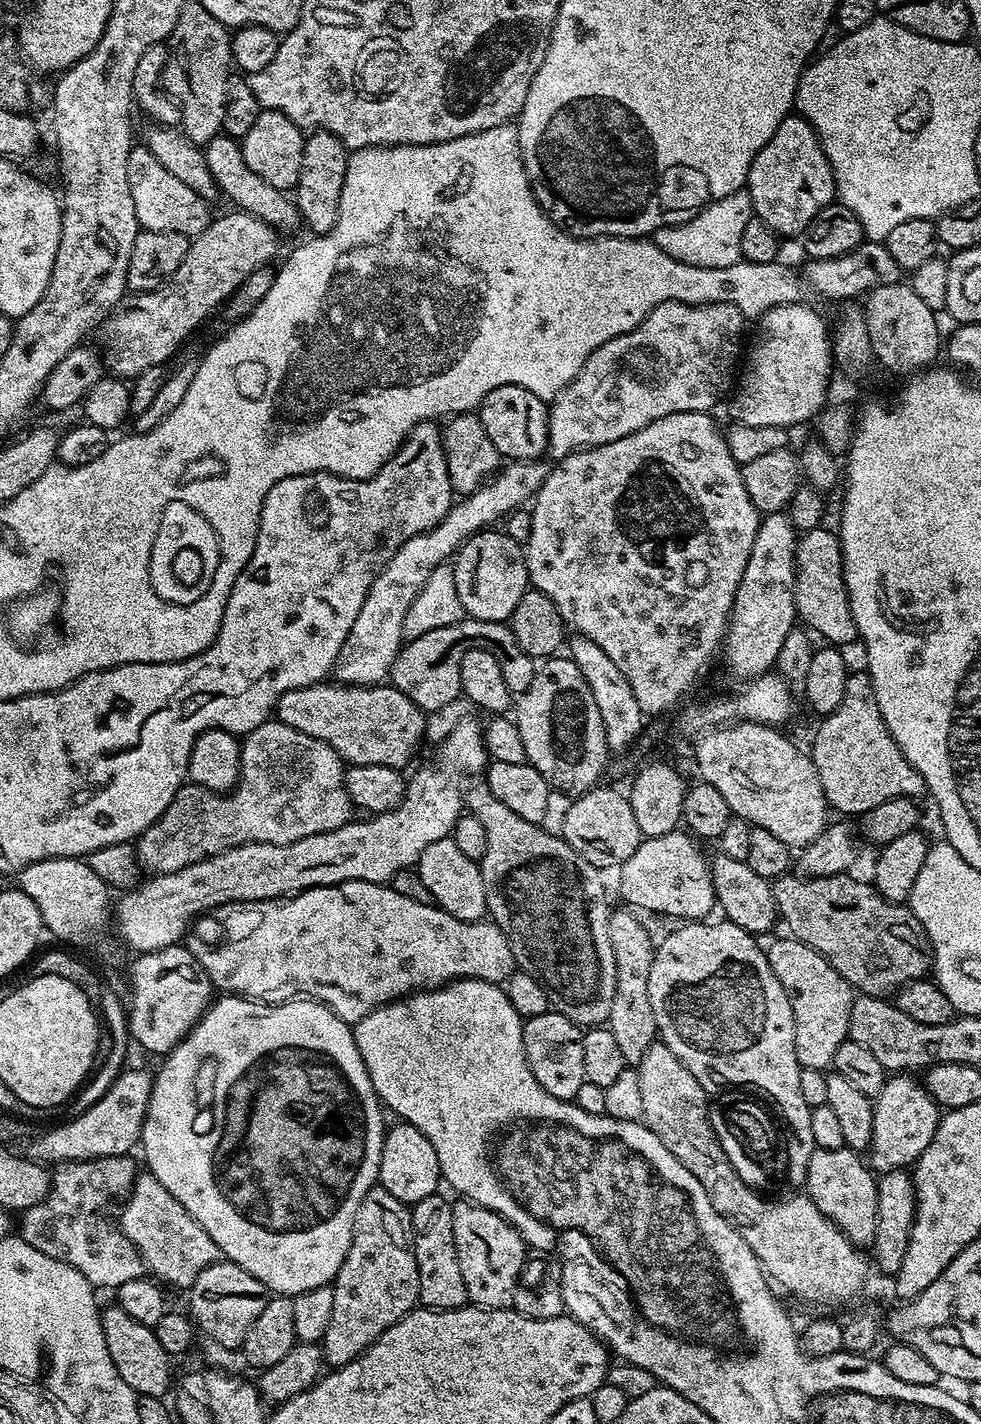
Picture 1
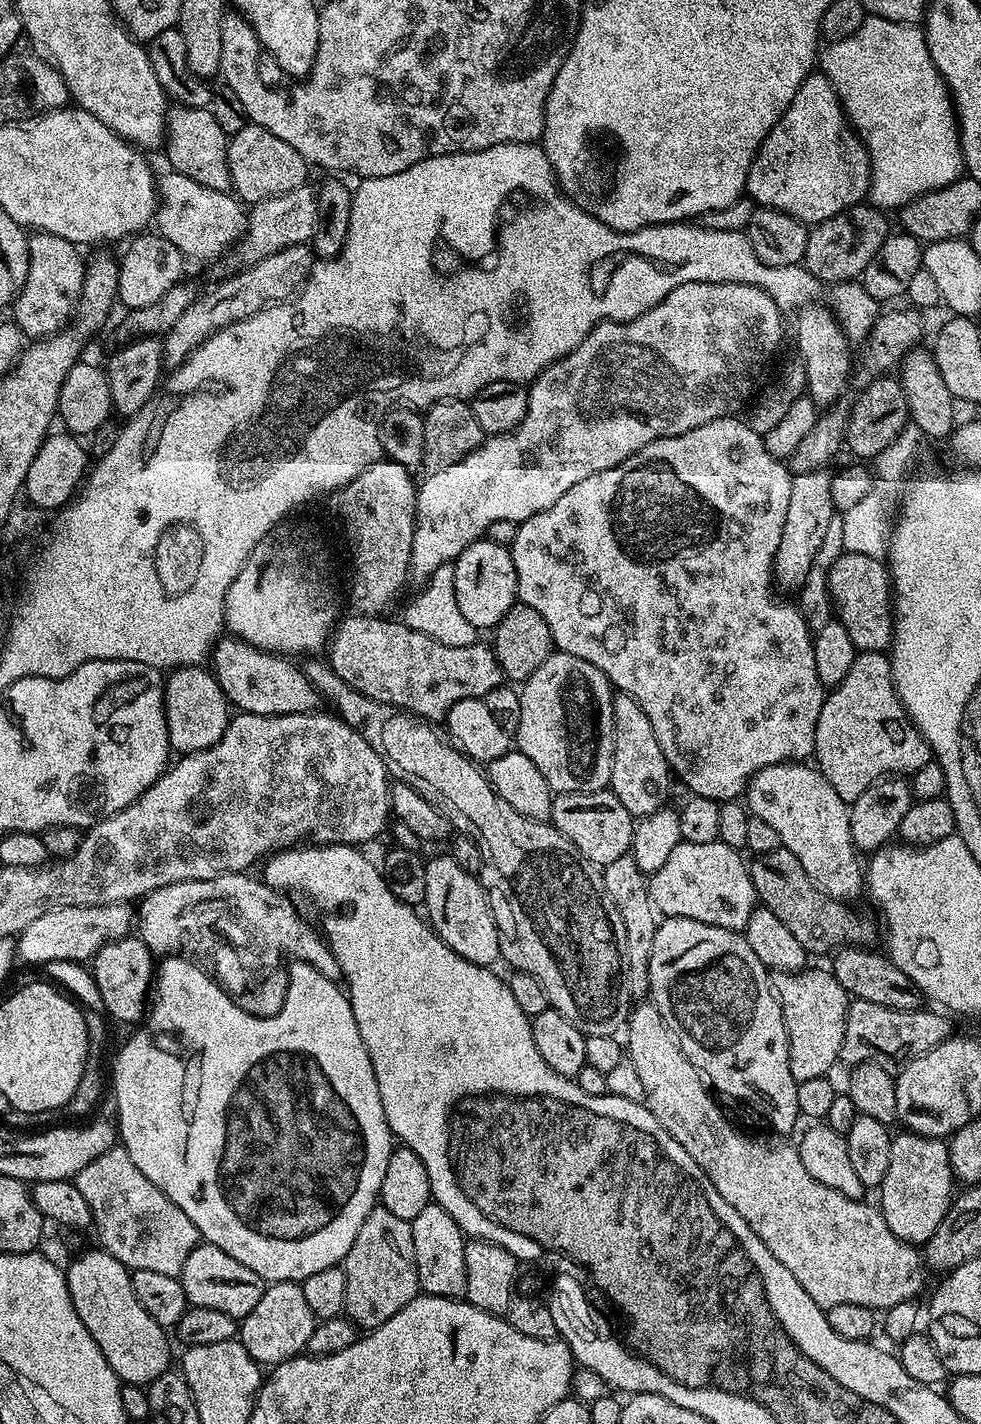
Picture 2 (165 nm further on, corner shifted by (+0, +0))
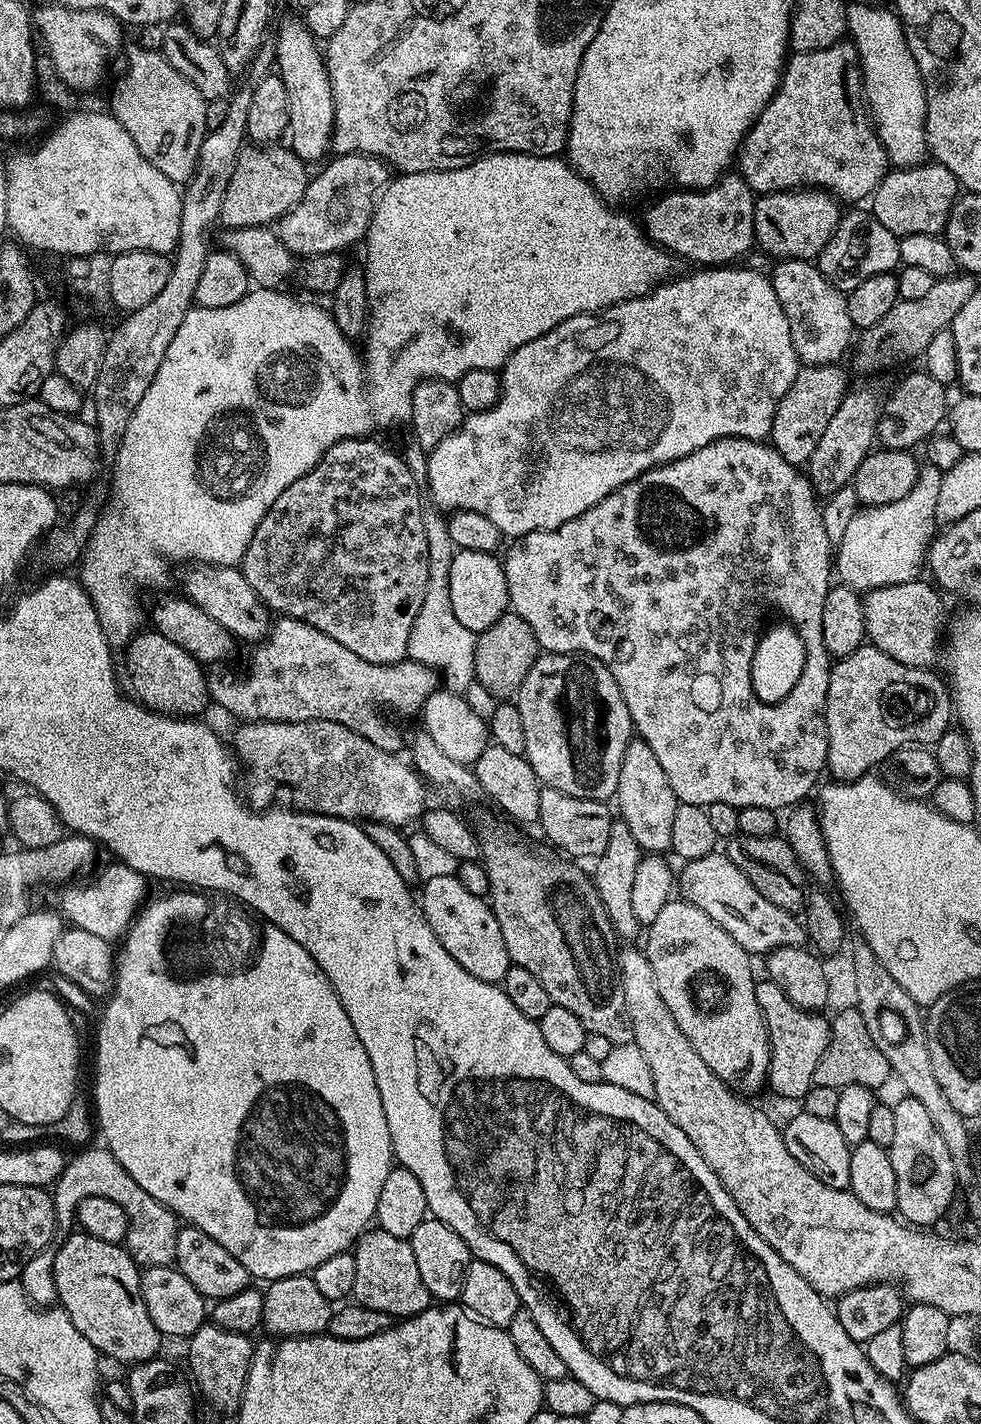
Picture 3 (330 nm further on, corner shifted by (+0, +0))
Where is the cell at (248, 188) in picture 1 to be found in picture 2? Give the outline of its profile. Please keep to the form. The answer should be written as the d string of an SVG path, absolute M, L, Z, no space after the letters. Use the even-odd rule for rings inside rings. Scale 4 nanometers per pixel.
M169 107L162 148L168 151L171 171L186 174L194 178L194 182L210 186L210 190L229 191L232 187L228 169L229 139L229 133L224 132L218 122L214 122L214 114L210 114L207 108Z

